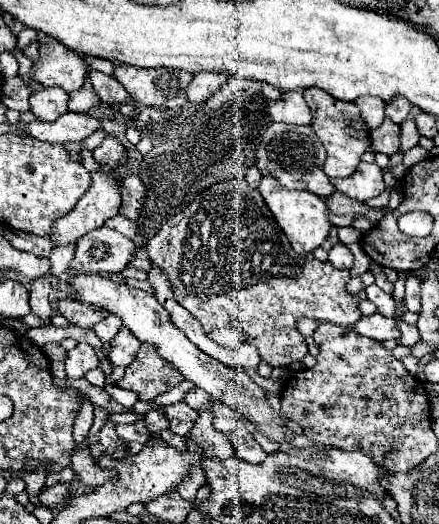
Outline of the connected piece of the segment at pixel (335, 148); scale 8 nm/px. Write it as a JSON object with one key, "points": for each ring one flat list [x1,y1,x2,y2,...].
{"points":[[319,87,305,89,303,97,307,99,307,105,311,107,311,113,313,113,311,127,327,151,325,173,331,179,349,177,357,169,357,165,361,163,363,153,373,151,371,139,369,139,371,129,365,121,361,121,361,111,357,111,357,103,345,103,341,99,333,99,333,95,329,95,327,91,321,91]]}

